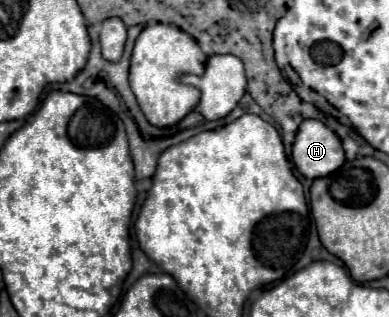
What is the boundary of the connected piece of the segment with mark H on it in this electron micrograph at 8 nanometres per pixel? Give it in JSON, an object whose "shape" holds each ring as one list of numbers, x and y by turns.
{"shape":[[304,119,292,145,292,159,304,177,316,179,344,163,344,149,338,135,322,121]]}

